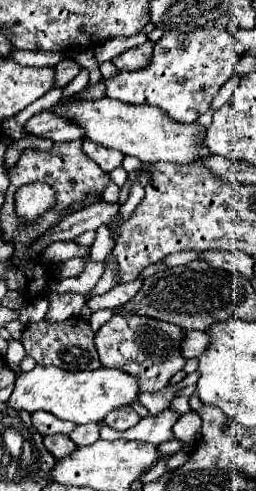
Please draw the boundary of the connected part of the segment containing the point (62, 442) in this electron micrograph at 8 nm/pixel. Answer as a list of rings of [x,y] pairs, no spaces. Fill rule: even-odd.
[[[46,435],[44,445],[56,459],[66,457],[66,455],[70,455],[70,451],[76,449],[76,443],[72,443],[68,435]]]

